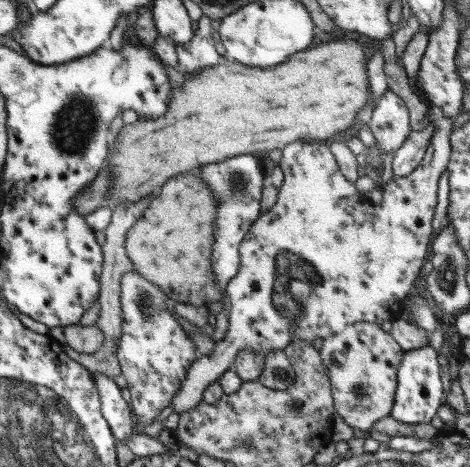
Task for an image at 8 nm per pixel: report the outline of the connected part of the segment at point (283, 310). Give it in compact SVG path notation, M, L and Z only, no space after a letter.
M426 101L426 106L428 119L435 130L420 165L408 176L395 178L383 185L381 201L376 205L362 198L352 210L352 196L356 194L360 198L360 194L338 172L337 162L334 162L336 158L332 158L333 154L322 146L322 142L297 141L282 150L278 166L285 175L285 183L280 188L274 208L262 214L245 237L241 245L241 270L227 288L230 315L226 335L218 341L210 356L200 356L190 368L188 379L172 404L179 415L205 400L206 388L217 383L226 370L233 369L242 350L284 351L298 339L310 342L316 336L323 339L355 322L380 325L400 317L412 282L428 258L428 242L434 235L431 222L438 178L447 168L451 151L451 119L443 118L441 111L430 101Z

